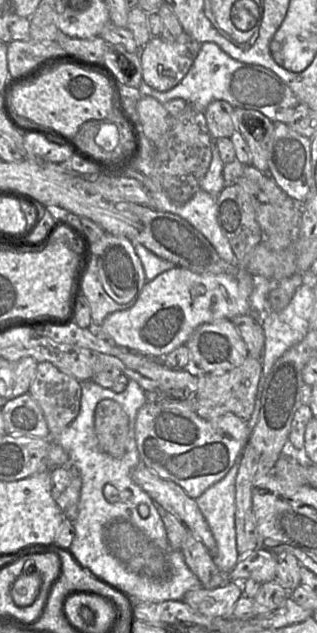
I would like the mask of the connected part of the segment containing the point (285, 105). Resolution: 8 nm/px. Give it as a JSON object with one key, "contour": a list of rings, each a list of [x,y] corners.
{"contour":[[[201,43],[193,64],[185,77],[168,91],[158,91],[144,82],[138,87],[142,96],[151,96],[162,104],[181,98],[199,111],[205,111],[215,100],[223,100],[234,107],[255,110],[273,122],[288,126],[299,100],[292,89],[273,71],[265,67],[237,61],[216,43]]]}

